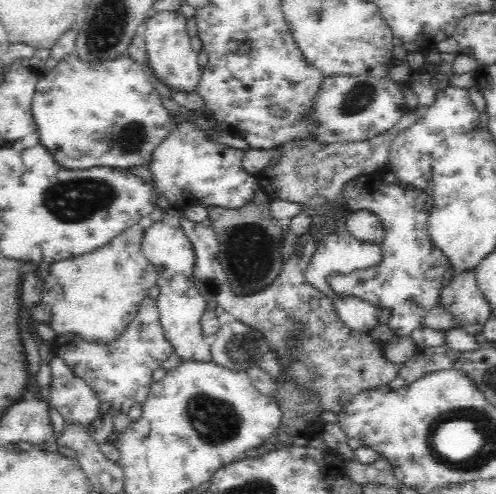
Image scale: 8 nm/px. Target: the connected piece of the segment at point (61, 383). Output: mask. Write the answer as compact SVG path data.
M55 356L49 366L52 379L46 398L48 408L56 410L65 424L87 430L101 414L100 401L84 380L74 376L63 358Z

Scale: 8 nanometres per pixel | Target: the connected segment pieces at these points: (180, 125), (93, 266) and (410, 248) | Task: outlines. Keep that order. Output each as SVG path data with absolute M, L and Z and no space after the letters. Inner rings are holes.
M182 107L182 112L171 116L173 131L154 149L146 164L150 176L145 181L153 194L164 196L178 210L197 204L229 209L244 206L253 197L257 180L243 167L244 151L218 139L221 125L212 119L212 111L206 107L195 111Z
M135 224L92 252L50 265L41 301L52 314L47 326L55 337L73 335L108 347L125 334L148 290L157 284L157 270L141 251L144 234L145 228Z
M371 175L350 180L342 192L342 200L352 210L369 210L381 220L385 230L385 238L380 245L384 258L374 268L352 274L332 275L326 281L338 293L360 297L378 305L380 309L392 309L388 327L394 336L406 337L410 336L414 328L422 328L422 318L426 312L438 307L438 293L450 282L451 267L442 253L433 247L427 229L427 216L434 204L431 196L399 183L385 182L380 193L380 186L376 188L376 184L369 179Z

